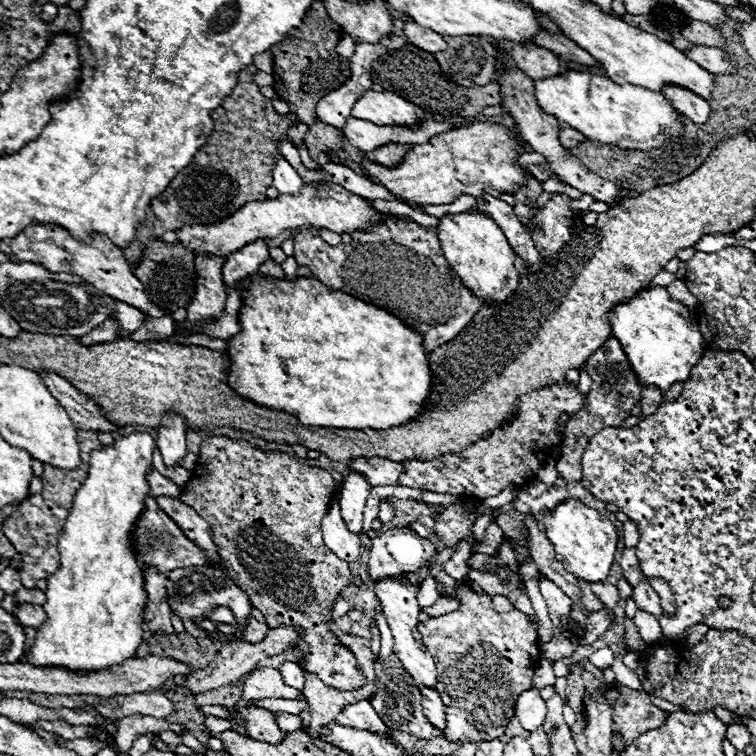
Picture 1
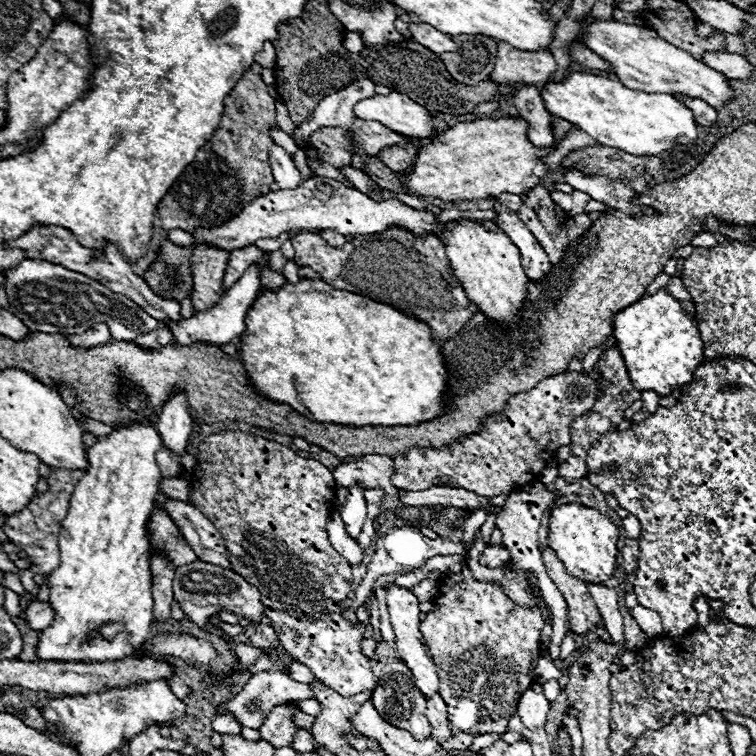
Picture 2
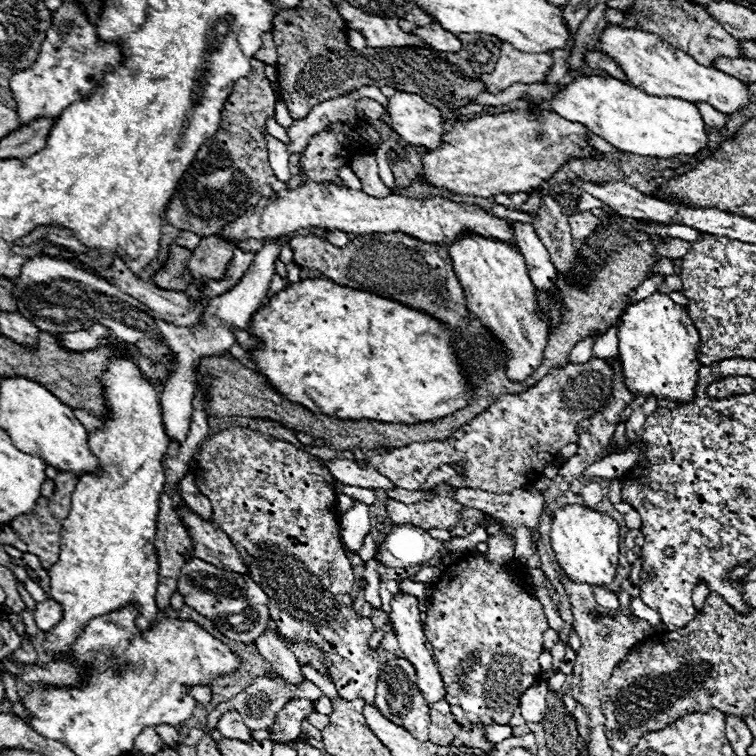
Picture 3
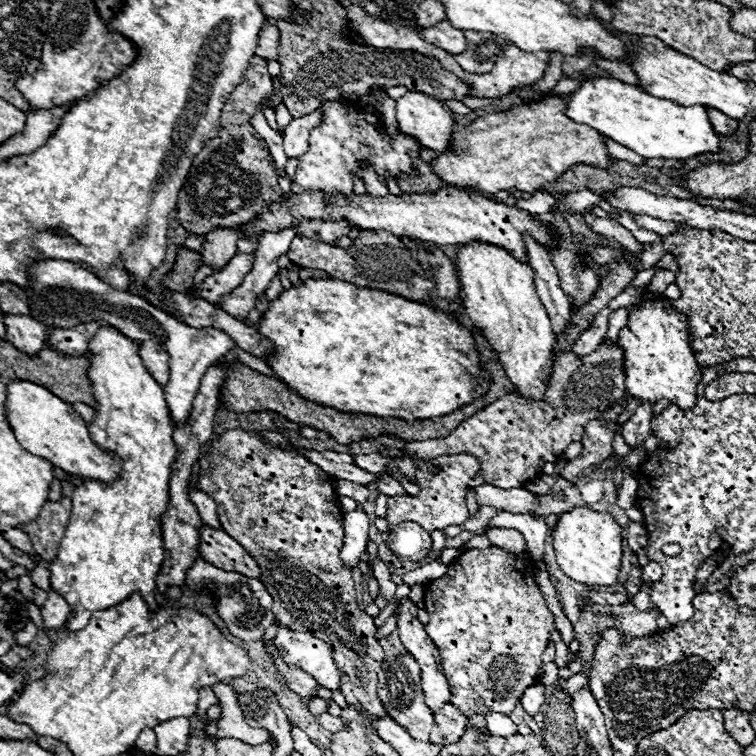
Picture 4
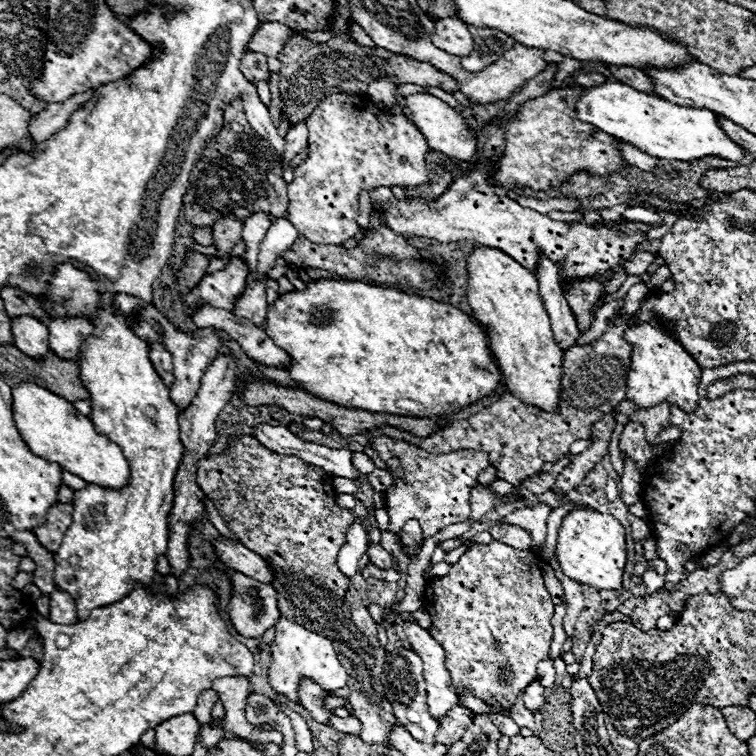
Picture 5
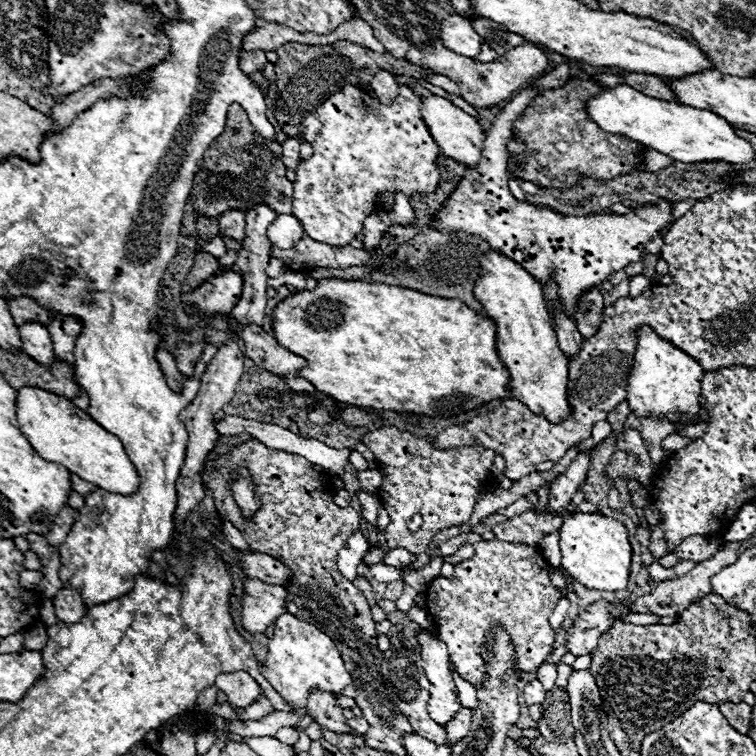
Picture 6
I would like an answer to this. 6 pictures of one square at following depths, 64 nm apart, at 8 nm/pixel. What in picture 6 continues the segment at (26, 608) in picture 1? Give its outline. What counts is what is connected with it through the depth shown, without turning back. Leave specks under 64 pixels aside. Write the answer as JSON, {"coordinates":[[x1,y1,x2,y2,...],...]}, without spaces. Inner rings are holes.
{"coordinates":[[62,588,54,596,52,604,54,604,54,612,56,612,58,622,66,622,66,624,78,622,88,612,86,606,82,604,80,592,78,590,72,590,72,588]]}

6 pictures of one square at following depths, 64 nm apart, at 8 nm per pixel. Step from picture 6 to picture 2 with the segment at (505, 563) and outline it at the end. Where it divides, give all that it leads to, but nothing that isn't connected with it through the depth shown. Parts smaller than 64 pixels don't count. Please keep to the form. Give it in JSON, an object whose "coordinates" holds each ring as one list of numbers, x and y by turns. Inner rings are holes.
{"coordinates":[[468,566,460,574,446,574,438,586,438,608,426,614,420,632,436,662,440,696,450,710,450,730,474,736,504,734,520,694,534,684,542,614,536,606,532,610,516,606,498,584,474,580]]}

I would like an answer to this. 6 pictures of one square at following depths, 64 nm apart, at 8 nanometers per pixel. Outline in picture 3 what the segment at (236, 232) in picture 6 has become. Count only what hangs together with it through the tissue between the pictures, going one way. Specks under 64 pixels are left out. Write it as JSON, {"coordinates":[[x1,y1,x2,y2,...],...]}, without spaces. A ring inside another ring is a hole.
{"coordinates":[[206,236,200,244,192,250,192,258,188,262,192,278,202,282,202,288,210,280,222,280,236,246,232,242,224,242,216,236]]}

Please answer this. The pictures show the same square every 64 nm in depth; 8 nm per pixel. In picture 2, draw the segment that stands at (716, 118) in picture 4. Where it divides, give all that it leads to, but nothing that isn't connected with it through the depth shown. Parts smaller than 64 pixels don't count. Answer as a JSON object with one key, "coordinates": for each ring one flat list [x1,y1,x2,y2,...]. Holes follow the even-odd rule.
{"coordinates":[[672,94,672,96,676,100,680,100,686,108,692,110,692,114,696,118,696,124,712,126,716,122,716,110,708,102,702,102,700,98,690,98,690,96,684,96,684,94]]}

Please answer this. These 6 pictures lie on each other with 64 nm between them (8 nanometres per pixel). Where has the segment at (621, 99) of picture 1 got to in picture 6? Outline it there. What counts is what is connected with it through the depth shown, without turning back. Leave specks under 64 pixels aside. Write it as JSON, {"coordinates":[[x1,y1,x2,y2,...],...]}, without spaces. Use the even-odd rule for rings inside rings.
{"coordinates":[[618,84,614,88,606,88,604,92,586,100,586,114,592,122,596,122,602,130,610,134,626,136,648,150,666,154,678,162,694,164,694,162,730,162,730,164,746,164,754,160,754,150,738,138,732,126,718,114,682,106,676,102,658,100,646,96,626,84]]}

